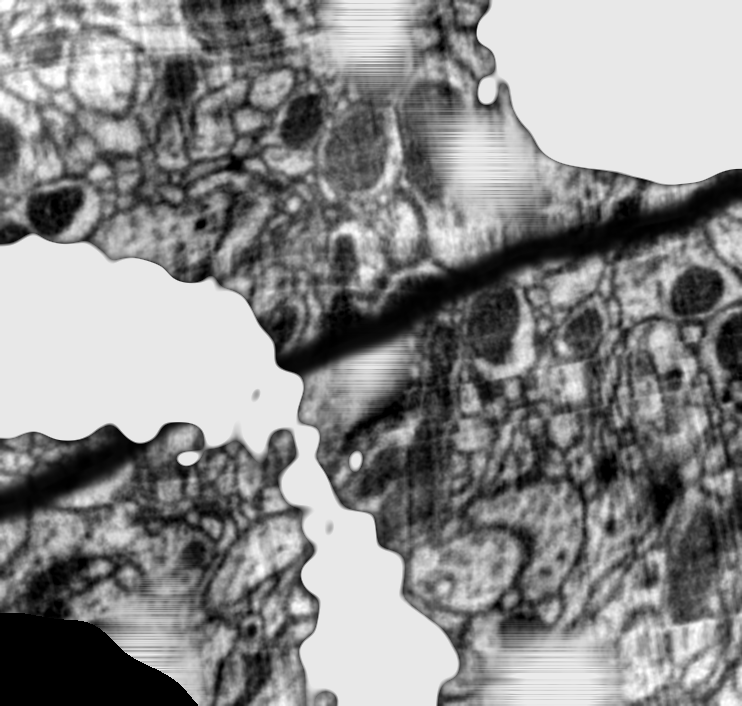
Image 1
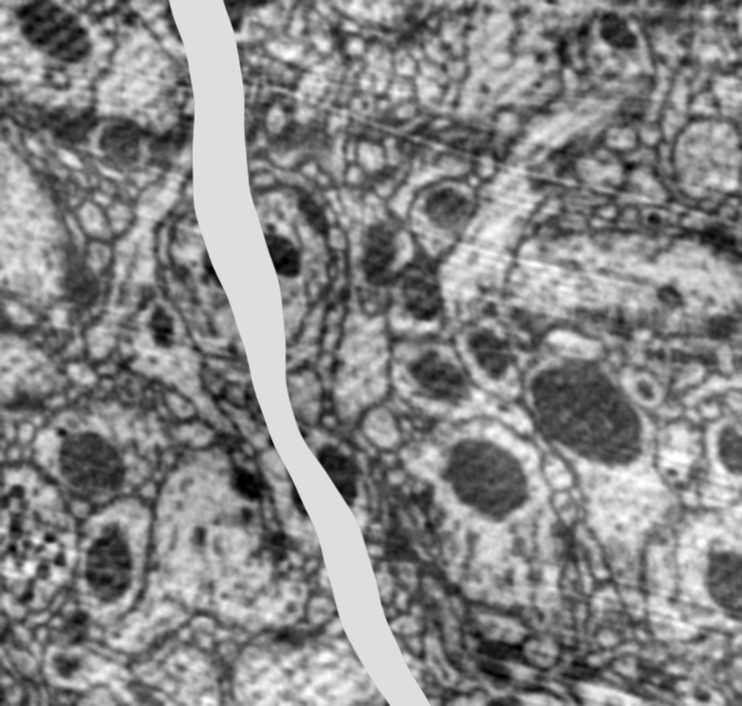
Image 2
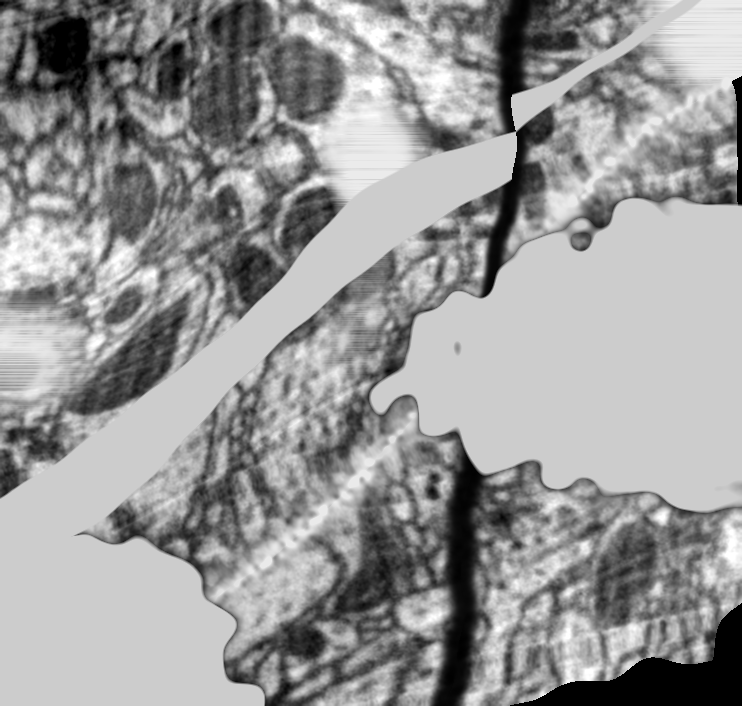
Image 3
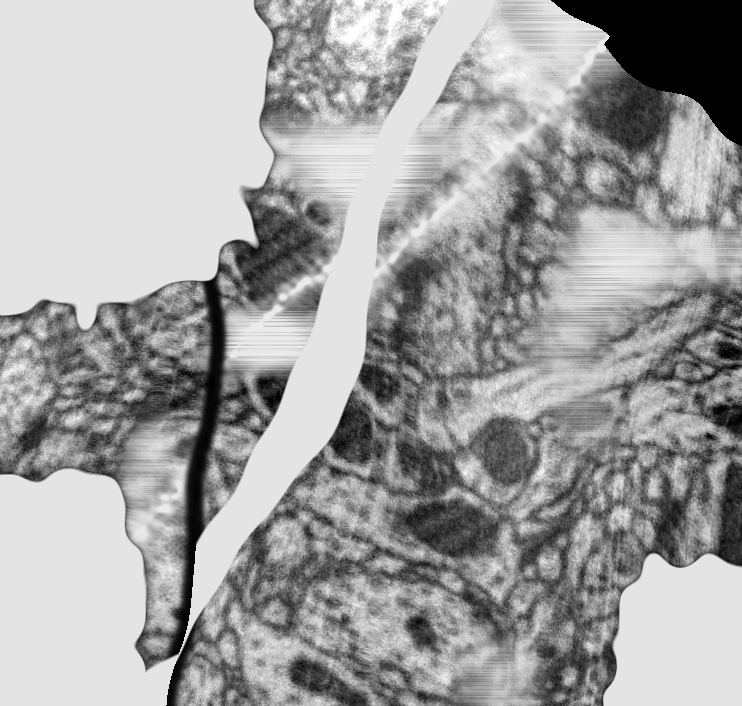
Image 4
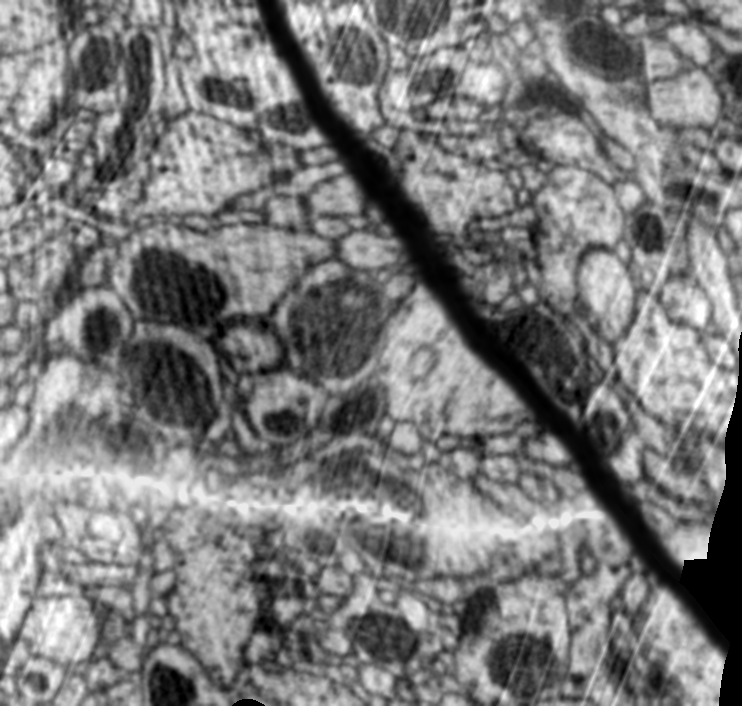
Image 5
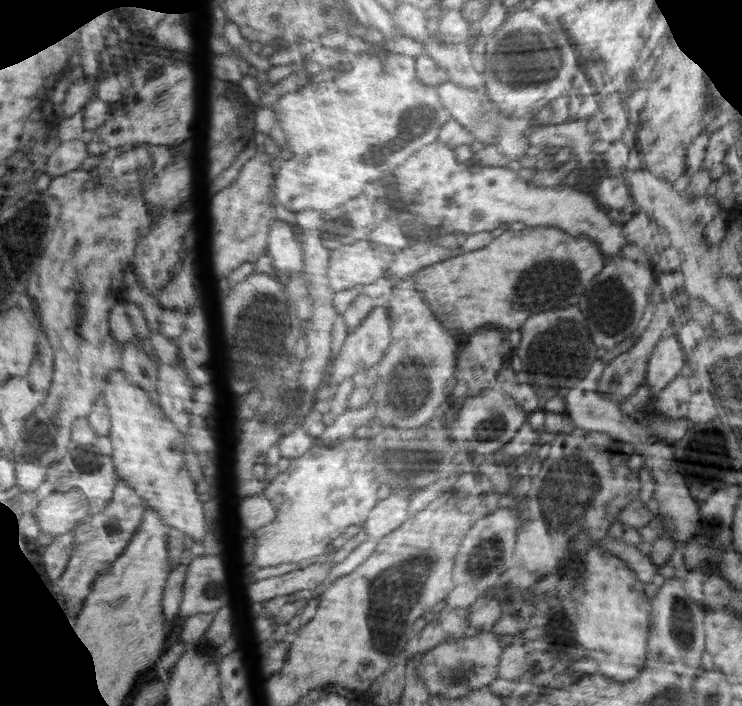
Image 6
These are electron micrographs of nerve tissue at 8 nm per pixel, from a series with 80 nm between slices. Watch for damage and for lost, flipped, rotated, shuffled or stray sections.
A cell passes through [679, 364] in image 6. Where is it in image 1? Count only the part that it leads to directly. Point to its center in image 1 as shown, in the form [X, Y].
[270, 88]

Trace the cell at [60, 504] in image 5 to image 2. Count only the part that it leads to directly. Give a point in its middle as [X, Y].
[641, 189]

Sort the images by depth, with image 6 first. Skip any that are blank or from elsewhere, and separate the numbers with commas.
6, 3, 1, 5, 4, 2

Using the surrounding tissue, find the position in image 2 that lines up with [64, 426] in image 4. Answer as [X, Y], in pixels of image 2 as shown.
[314, 609]

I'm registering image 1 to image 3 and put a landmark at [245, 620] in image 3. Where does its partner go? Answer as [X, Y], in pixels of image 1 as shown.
[259, 548]

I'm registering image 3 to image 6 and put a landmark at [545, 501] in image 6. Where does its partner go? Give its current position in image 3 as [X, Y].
[140, 230]

